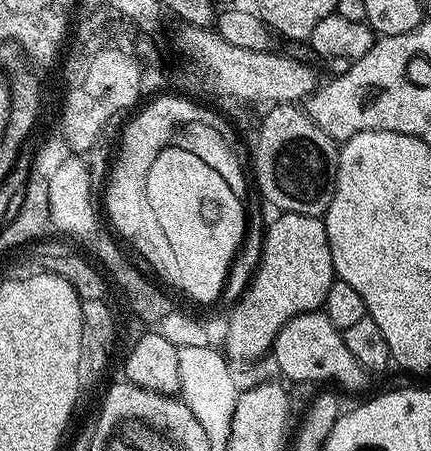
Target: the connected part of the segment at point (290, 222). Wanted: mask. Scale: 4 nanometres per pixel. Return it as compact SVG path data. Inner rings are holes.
M279 213L274 216L276 219L266 224L265 234L263 237L263 255L262 262L259 264L258 271L254 275L254 279L251 280L250 286L242 295L237 303L230 308L231 320L227 323L227 347L225 351L232 360L235 359L249 359L245 361L259 361L268 354L274 348L275 338L277 333L284 327L285 324L293 317L298 315L304 315L310 311L320 310L324 306L326 301L326 295L329 293L329 289L334 285L337 280L335 270L333 269L333 257L331 256L331 250L329 249L329 237L327 236L326 222L318 215L302 215L301 213Z

